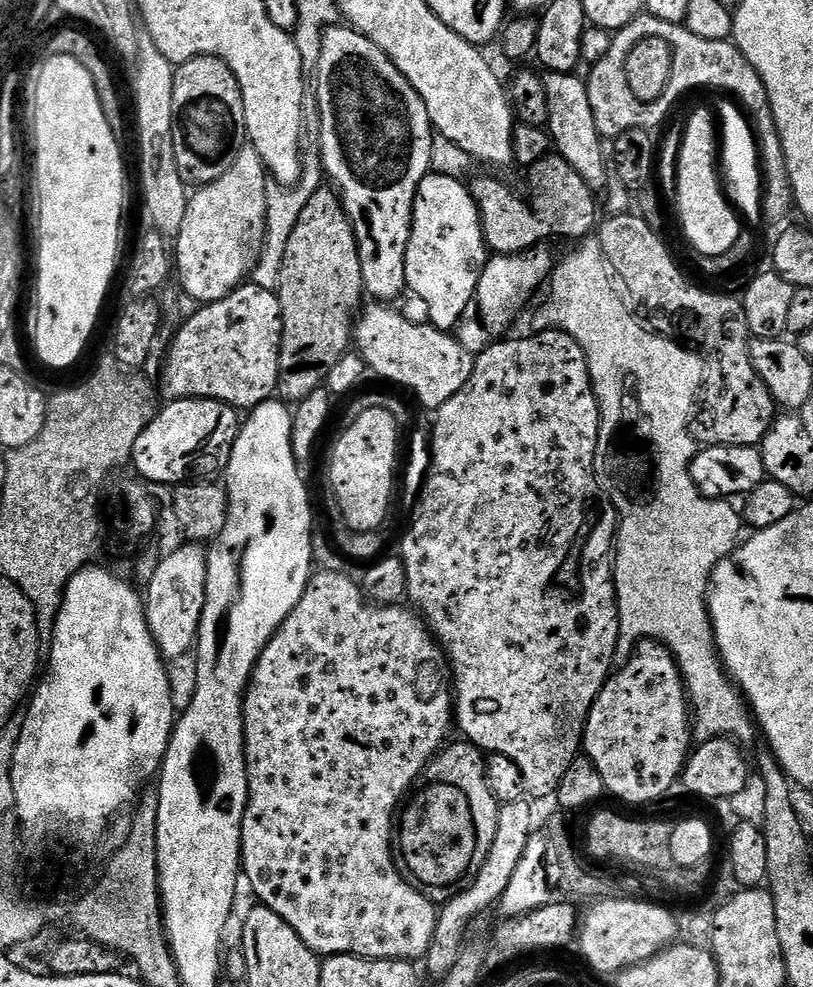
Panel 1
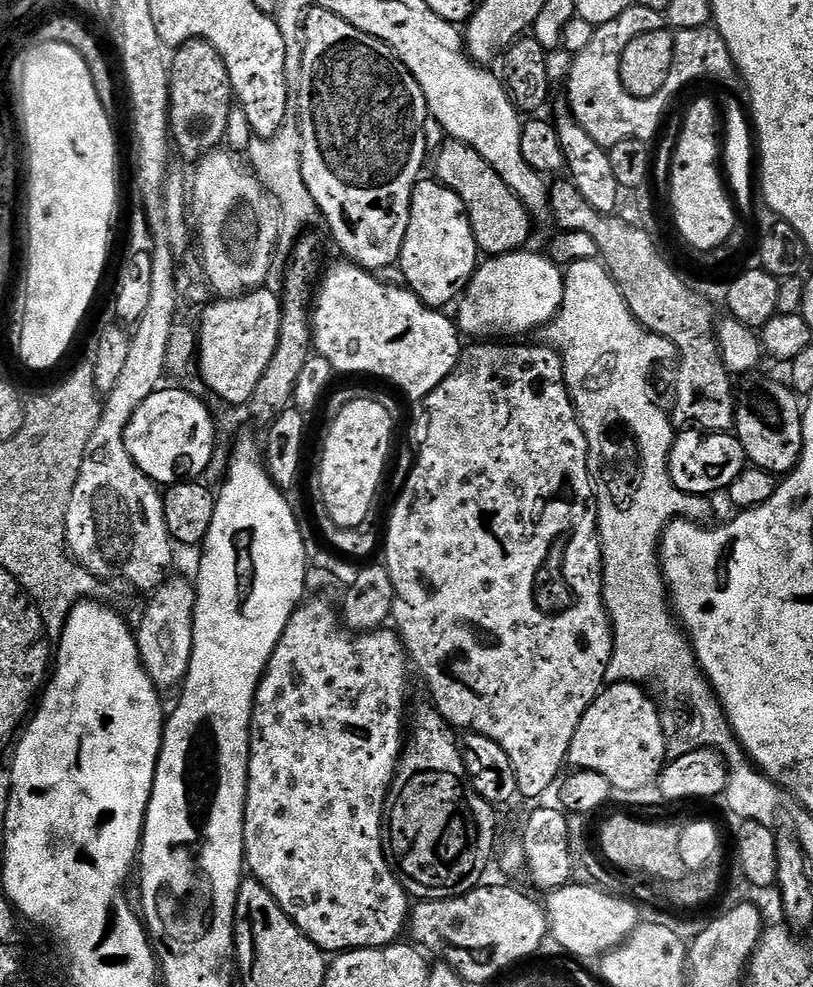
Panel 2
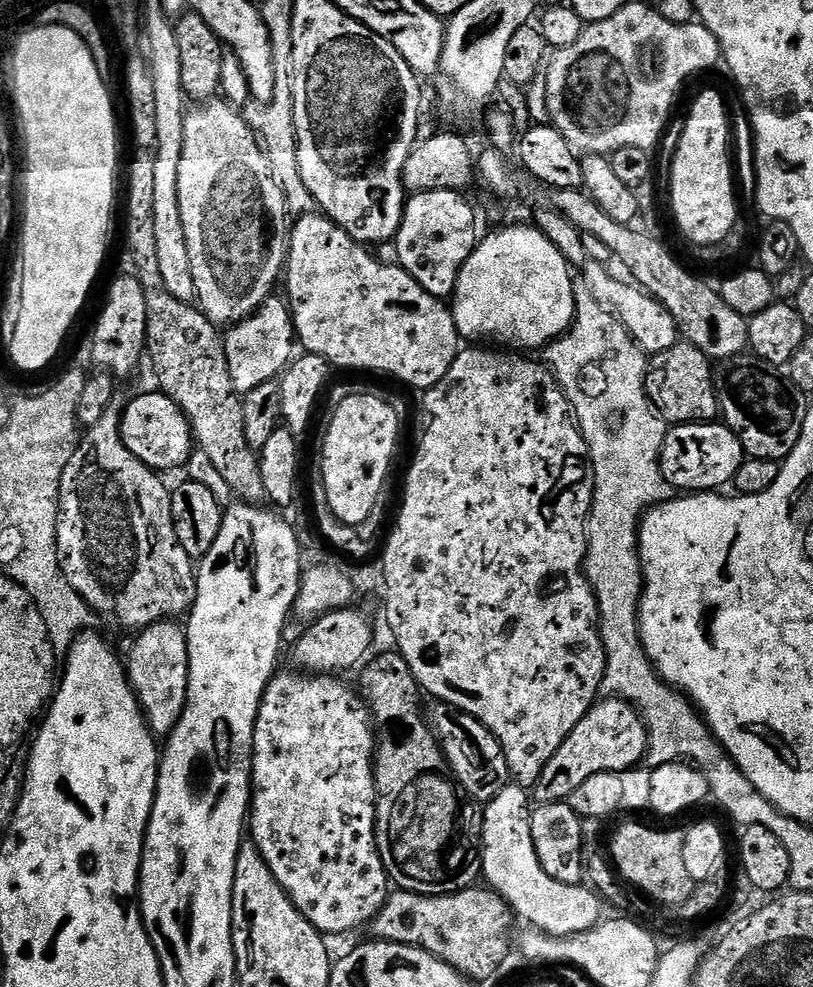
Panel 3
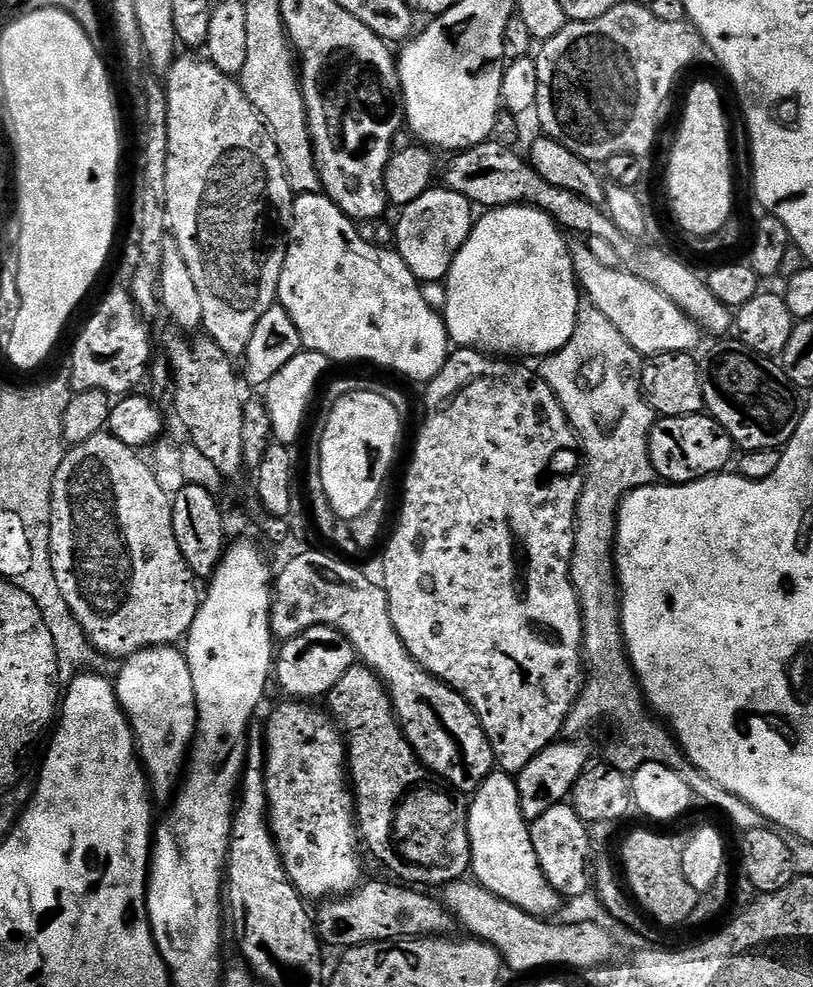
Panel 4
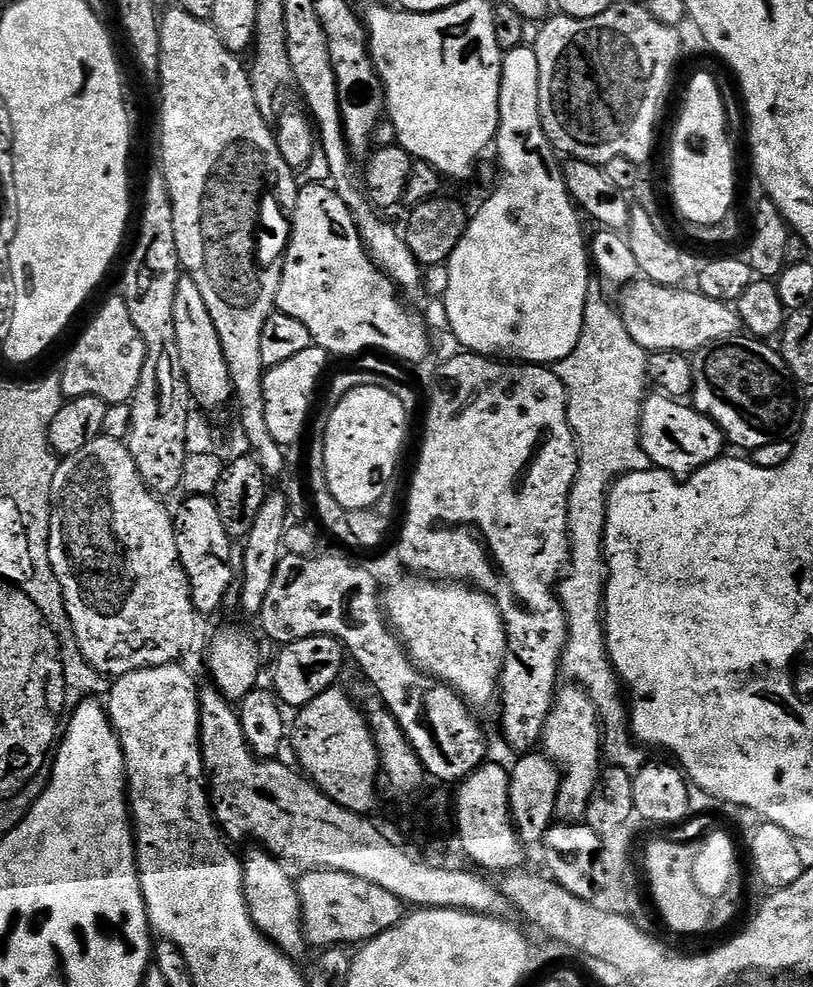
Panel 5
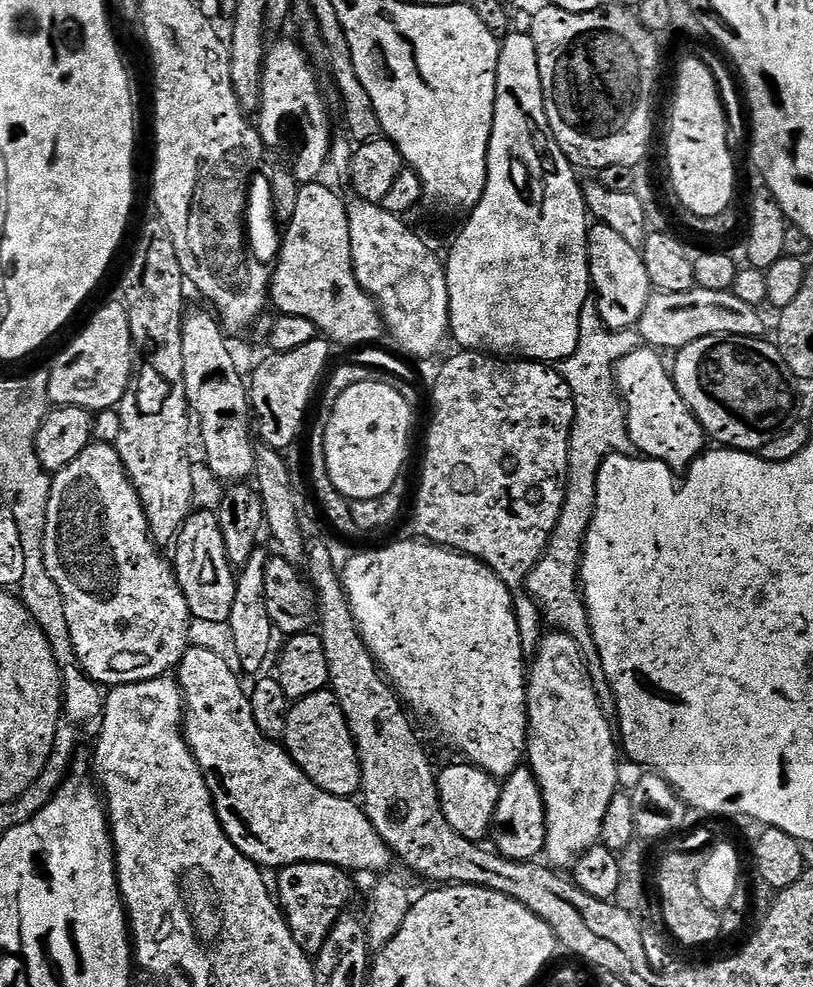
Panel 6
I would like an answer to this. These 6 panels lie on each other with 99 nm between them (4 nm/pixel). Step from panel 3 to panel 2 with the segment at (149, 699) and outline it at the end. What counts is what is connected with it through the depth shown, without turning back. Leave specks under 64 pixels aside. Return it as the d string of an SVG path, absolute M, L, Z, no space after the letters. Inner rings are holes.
M169 578L151 593L140 628L135 629L136 645L148 676L161 690L175 689L190 666L194 646L194 610L196 590L191 579Z

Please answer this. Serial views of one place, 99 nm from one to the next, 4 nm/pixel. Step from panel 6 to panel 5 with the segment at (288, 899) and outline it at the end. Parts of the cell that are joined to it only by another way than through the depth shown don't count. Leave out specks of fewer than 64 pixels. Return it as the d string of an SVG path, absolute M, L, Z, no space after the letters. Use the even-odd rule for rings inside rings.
M308 870L304 877L296 880L296 889L300 895L300 905L304 915L304 937L309 945L317 950L332 949L337 946L363 946L378 934L390 930L400 923L406 915L406 905L390 890L382 890L382 886L374 886L374 882L366 882L366 878L354 878L354 874L330 872L327 870Z

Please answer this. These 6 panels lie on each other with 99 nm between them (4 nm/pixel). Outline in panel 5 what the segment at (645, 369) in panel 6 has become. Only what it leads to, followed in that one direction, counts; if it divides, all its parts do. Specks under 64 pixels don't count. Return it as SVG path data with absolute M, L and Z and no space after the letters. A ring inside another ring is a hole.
M663 394L649 395L640 415L640 445L653 466L677 478L693 476L698 469L725 455L724 431L688 402Z

